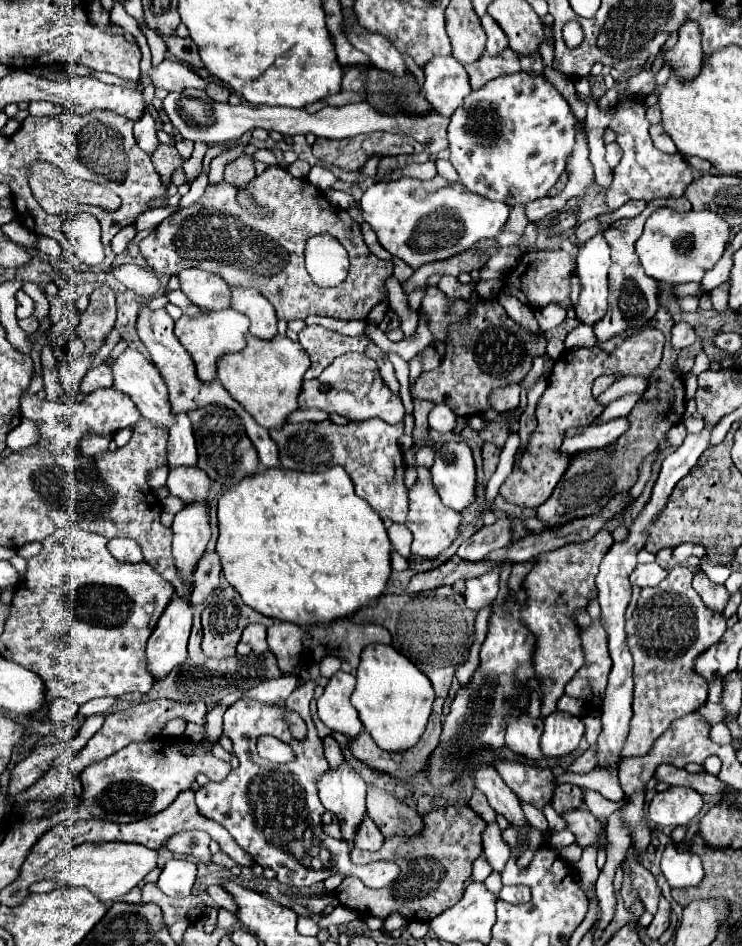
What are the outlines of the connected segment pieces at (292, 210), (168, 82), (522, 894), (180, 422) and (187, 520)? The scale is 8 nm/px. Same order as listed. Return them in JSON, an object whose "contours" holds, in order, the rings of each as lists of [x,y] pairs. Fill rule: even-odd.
{"contours":[[[[268,166],[260,176],[256,176],[250,182],[250,192],[254,192],[254,198],[262,208],[270,208],[272,216],[250,216],[248,212],[242,212],[236,204],[236,192],[232,184],[220,182],[216,186],[208,186],[202,198],[192,204],[190,208],[178,210],[170,218],[166,218],[162,224],[158,224],[142,242],[140,242],[140,252],[146,258],[148,266],[156,274],[178,274],[186,268],[202,268],[210,270],[218,276],[222,276],[228,284],[232,286],[250,286],[260,290],[270,304],[276,310],[276,316],[280,320],[294,320],[294,318],[306,318],[310,314],[318,316],[330,316],[338,320],[366,320],[370,310],[382,300],[382,288],[384,280],[392,276],[392,262],[390,260],[380,260],[370,250],[366,248],[360,232],[360,224],[354,222],[346,210],[332,206],[324,192],[312,186],[306,178],[294,178],[288,174],[288,170],[278,168],[278,166]],[[328,232],[340,244],[348,250],[350,254],[350,272],[348,278],[334,288],[322,288],[312,282],[310,274],[304,268],[304,244],[310,236]]],[[[162,60],[158,68],[150,70],[154,86],[160,86],[168,92],[182,92],[184,88],[208,88],[208,80],[198,76],[188,64],[178,60]]],[[[518,884],[518,886],[504,886],[500,890],[500,898],[510,904],[522,904],[522,902],[528,902],[532,898],[532,894],[530,894],[528,886]]],[[[186,412],[176,416],[176,424],[170,428],[168,438],[168,466],[196,466],[196,440],[192,422]]],[[[196,502],[186,504],[182,512],[174,516],[172,524],[174,532],[174,560],[180,568],[188,588],[192,590],[192,570],[196,562],[202,558],[206,544],[210,540],[210,520],[208,520],[208,504]]]]}

